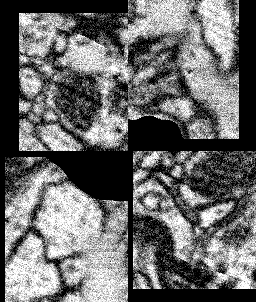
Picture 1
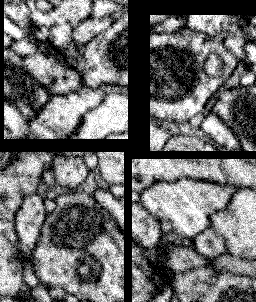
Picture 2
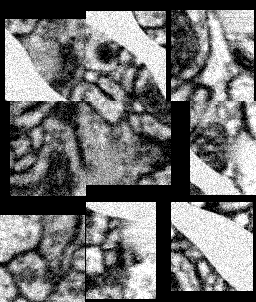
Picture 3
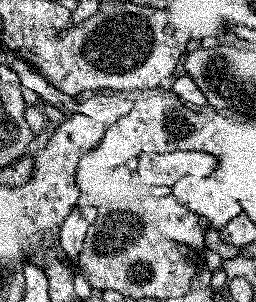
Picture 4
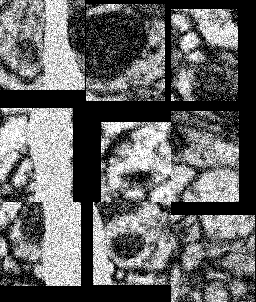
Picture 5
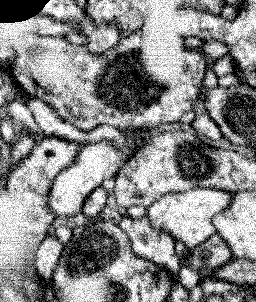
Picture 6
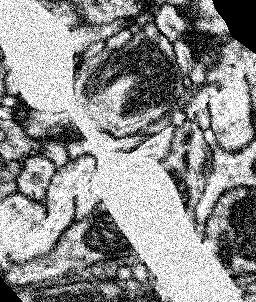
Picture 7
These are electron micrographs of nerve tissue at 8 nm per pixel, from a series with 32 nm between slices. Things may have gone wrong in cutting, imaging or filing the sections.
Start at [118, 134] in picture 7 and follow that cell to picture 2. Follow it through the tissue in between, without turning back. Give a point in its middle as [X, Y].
[82, 249]

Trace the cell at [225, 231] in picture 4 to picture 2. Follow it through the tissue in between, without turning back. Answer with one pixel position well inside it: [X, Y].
[208, 246]

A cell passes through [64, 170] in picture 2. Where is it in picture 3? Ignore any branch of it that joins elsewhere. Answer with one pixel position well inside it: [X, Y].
[115, 90]

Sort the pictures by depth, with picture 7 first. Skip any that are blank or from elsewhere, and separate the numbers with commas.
7, 3, 5, 6, 4, 1, 2

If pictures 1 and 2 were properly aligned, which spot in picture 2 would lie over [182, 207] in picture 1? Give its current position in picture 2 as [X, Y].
[215, 97]

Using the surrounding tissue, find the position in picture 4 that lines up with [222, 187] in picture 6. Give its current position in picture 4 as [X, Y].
[205, 150]

